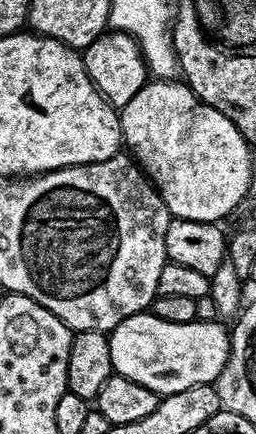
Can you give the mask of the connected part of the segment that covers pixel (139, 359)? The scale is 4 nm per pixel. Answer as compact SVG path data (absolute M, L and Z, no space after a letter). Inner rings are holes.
M153 311L132 315L110 330L114 373L132 379L159 395L188 391L188 387L214 385L230 358L230 333L218 321L168 323Z

